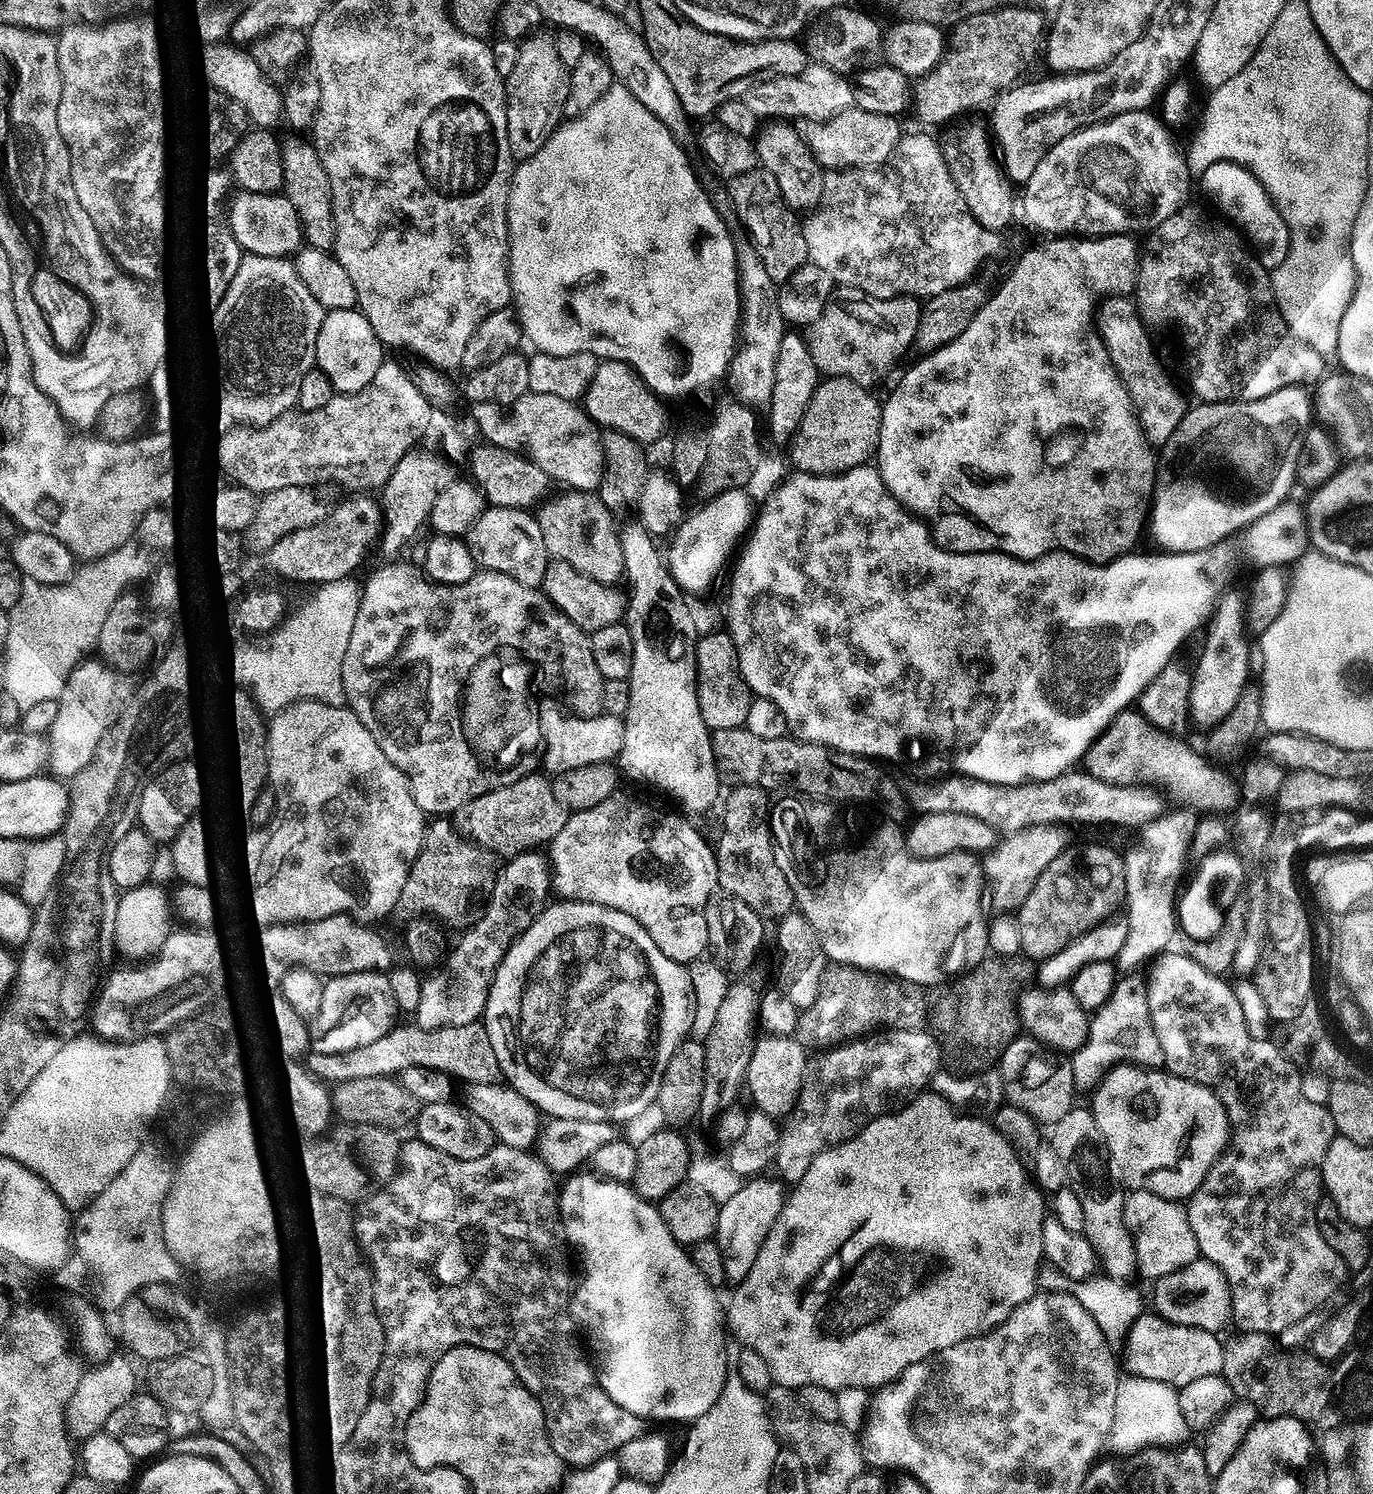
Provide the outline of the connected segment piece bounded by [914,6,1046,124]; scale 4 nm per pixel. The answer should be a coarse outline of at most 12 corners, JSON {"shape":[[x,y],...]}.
{"shape":[[995,8],[950,32],[914,112],[942,124],[1011,87],[1046,16]]}

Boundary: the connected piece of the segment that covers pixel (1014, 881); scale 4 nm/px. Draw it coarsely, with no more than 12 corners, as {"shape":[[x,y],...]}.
{"shape":[[1043,824],[1005,835],[983,857],[996,910],[1058,855],[1061,829]]}

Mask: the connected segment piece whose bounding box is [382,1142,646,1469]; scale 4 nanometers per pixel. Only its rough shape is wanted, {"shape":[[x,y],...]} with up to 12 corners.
{"shape":[[405,1143],[382,1219],[428,1368],[505,1356],[573,1469],[646,1430],[572,1319],[557,1177]]}

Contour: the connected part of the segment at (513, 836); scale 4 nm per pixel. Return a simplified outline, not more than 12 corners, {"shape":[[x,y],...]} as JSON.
{"shape":[[547,775],[474,798],[471,837],[511,858],[551,842],[570,812]]}

